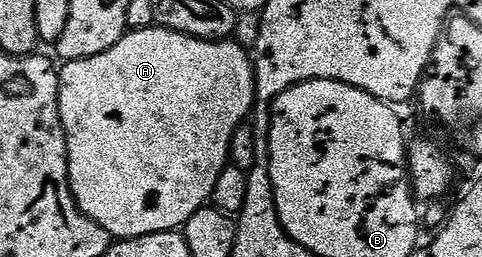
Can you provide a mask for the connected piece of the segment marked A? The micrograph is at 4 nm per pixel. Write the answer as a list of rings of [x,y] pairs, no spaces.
[[[149,28],[146,30],[133,30],[125,33],[124,37],[118,40],[118,44],[114,44],[114,48],[110,48],[106,52],[102,52],[98,56],[90,56],[82,60],[74,60],[73,62],[64,62],[59,67],[60,71],[60,119],[62,120],[62,128],[64,129],[64,139],[66,140],[66,148],[68,149],[68,183],[72,189],[74,200],[78,204],[78,208],[90,220],[94,220],[102,228],[106,228],[106,232],[112,234],[113,239],[123,240],[125,238],[141,238],[142,236],[150,236],[151,234],[161,234],[167,230],[173,232],[179,231],[190,220],[190,216],[194,216],[194,212],[205,209],[209,205],[212,193],[214,192],[214,183],[218,181],[218,176],[224,171],[224,167],[229,165],[230,144],[234,132],[240,126],[245,125],[249,121],[252,107],[256,104],[256,71],[254,69],[253,59],[250,57],[249,51],[240,46],[235,40],[225,40],[222,42],[207,42],[201,38],[192,38],[188,34],[179,34],[173,30],[165,30],[163,28]]]

